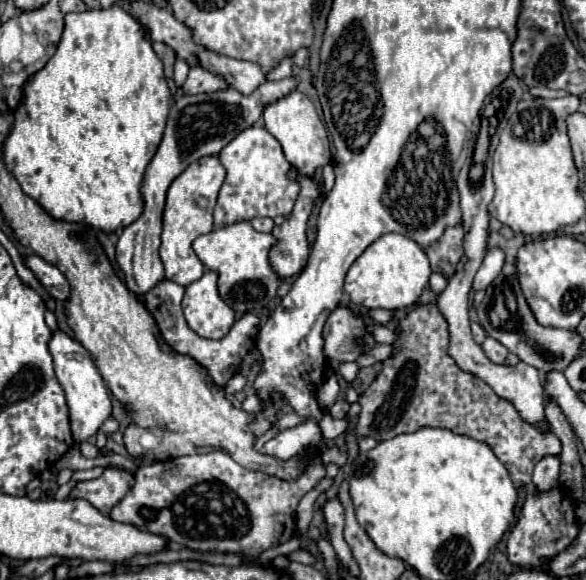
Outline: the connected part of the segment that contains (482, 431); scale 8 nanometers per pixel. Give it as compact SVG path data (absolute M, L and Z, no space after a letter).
M418 303L402 319L398 319L394 351L382 361L382 369L368 389L358 397L360 415L354 425L356 437L372 437L376 441L392 439L400 433L414 433L422 427L442 427L458 435L488 443L494 455L508 469L512 483L520 489L532 479L534 465L544 455L560 455L560 441L552 431L540 435L532 423L524 423L520 413L500 399L476 375L460 371L448 355L450 331L436 303Z

